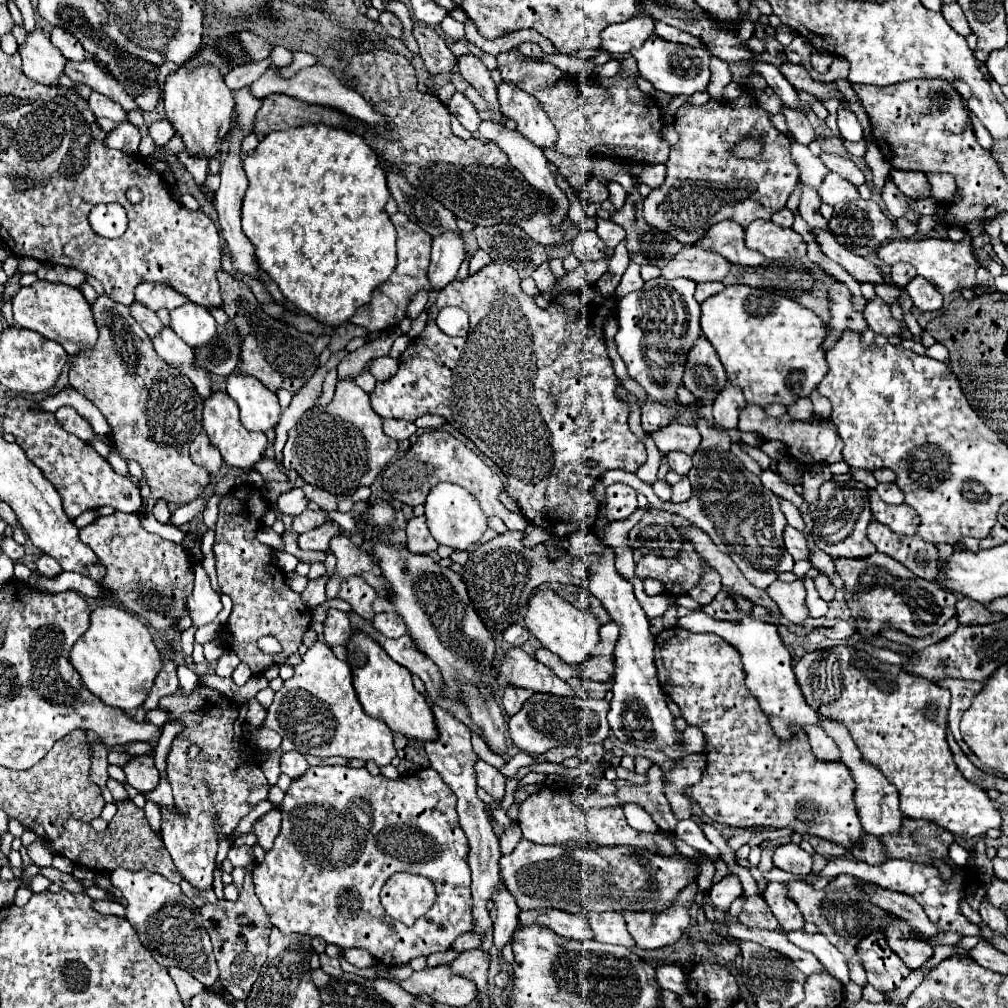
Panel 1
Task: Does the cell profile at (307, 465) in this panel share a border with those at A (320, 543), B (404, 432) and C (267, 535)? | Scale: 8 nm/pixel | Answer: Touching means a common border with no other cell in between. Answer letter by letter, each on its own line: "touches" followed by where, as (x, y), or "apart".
A: apart
B: touches (386, 434)
C: apart

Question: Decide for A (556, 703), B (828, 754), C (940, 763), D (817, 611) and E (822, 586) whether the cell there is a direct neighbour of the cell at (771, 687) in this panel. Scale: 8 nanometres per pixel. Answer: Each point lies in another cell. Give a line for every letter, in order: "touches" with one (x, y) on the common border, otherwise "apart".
A: apart
B: touches (811, 724)
C: touches (801, 691)
D: apart
E: apart

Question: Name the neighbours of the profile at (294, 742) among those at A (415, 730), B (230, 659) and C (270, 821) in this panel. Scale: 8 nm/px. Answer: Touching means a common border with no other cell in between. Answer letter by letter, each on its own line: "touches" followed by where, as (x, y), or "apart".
A: touches (360, 702)
B: apart
C: apart

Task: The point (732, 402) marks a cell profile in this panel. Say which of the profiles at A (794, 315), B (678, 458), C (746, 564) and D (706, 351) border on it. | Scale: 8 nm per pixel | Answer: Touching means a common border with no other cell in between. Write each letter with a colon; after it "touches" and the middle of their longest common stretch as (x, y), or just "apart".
A: touches (740, 389)
B: apart
C: touches (722, 428)
D: touches (718, 392)

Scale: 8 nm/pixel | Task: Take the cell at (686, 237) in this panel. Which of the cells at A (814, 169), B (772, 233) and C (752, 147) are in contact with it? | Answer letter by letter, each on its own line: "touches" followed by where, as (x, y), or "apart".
A: touches (793, 161)
B: touches (756, 219)
C: touches (741, 141)

